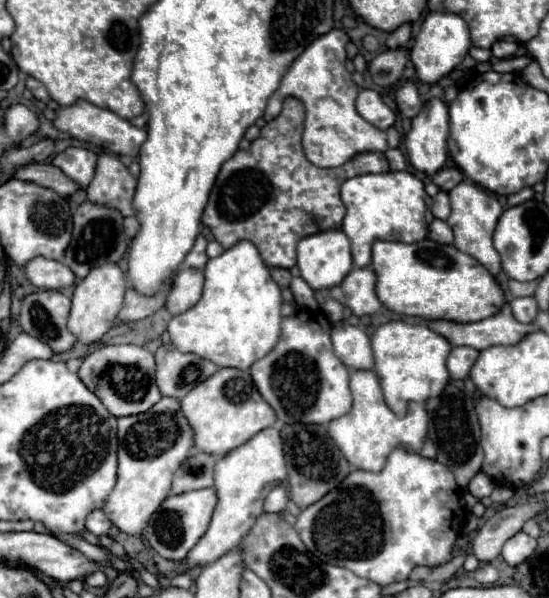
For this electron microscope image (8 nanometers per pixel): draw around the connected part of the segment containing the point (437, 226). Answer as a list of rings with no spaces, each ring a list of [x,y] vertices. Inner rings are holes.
[[[433,219],[433,223],[429,225],[429,237],[437,243],[445,243],[445,245],[451,245],[453,243],[453,231],[451,227],[441,221],[441,219]]]

